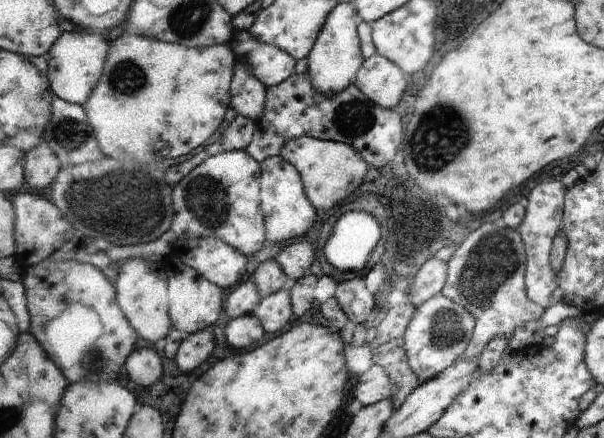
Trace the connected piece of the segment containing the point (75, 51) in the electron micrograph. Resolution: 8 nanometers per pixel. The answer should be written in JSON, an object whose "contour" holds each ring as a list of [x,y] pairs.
{"contour":[[[80,28],[76,32],[64,32],[56,42],[56,46],[52,48],[52,52],[48,54],[48,78],[54,94],[70,104],[86,106],[104,74],[108,52],[110,52],[110,42],[102,38],[102,34],[98,32],[88,34]]]}

